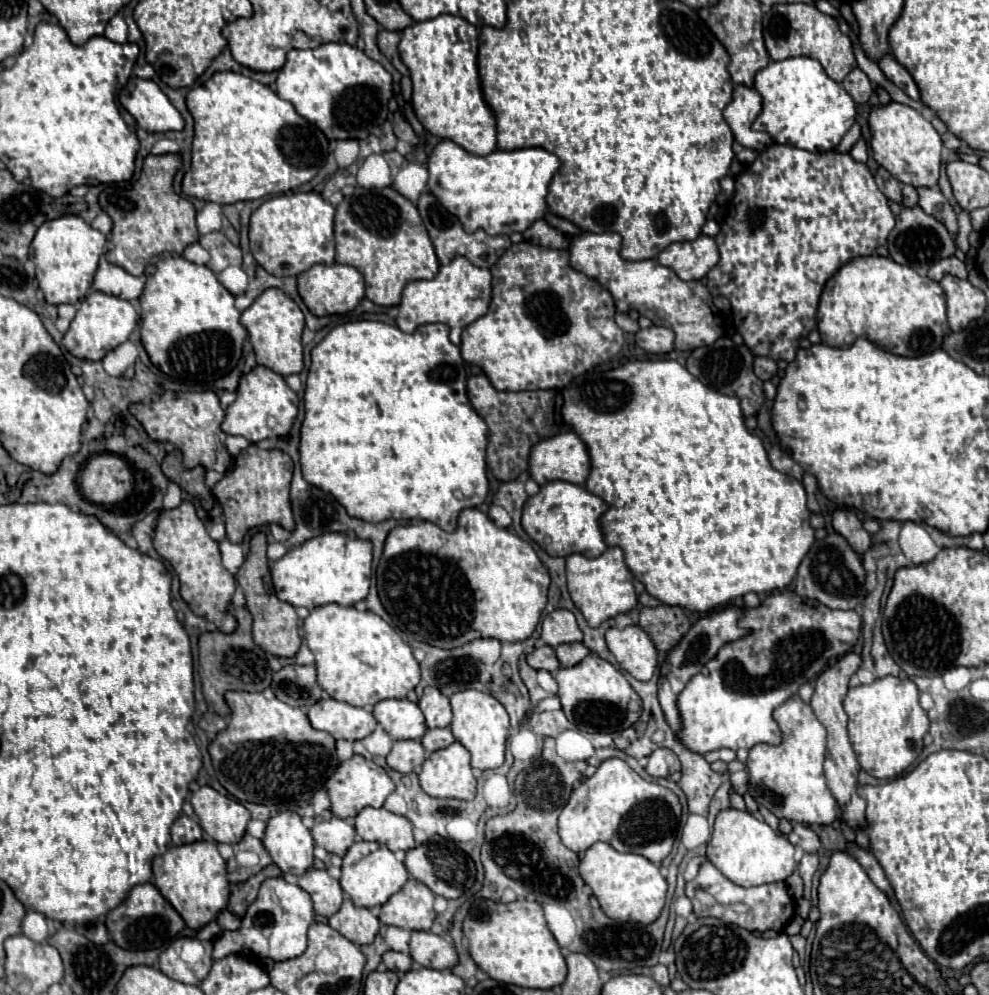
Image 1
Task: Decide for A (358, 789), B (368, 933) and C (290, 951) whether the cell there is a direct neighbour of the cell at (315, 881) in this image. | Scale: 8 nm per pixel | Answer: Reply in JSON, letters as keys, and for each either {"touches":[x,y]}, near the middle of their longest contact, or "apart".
{"A":"apart","B":{"touches":[337,911]},"C":{"touches":[309,896]}}

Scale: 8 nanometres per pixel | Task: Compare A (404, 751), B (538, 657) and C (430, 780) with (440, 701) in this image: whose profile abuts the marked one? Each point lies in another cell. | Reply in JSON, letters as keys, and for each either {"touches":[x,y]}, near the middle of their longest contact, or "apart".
{"A":"apart","B":"apart","C":"apart"}

